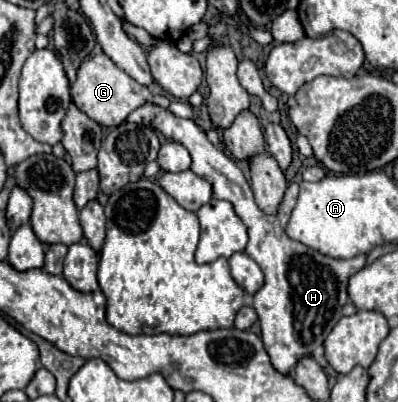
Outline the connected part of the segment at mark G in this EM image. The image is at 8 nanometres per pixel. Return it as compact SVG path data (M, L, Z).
M96 54L96 56L82 62L78 76L76 76L76 82L74 82L70 92L72 92L74 104L82 112L86 112L92 120L96 120L98 124L102 124L106 128L120 126L122 122L126 122L130 112L134 112L136 108L140 108L148 102L158 104L162 108L166 108L170 104L170 100L166 96L152 94L146 86L132 80L132 76L128 76L124 70L120 70L106 54Z

